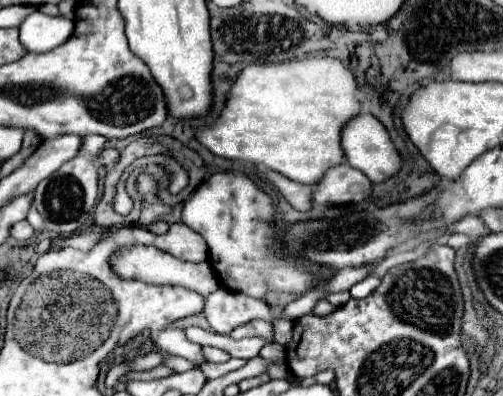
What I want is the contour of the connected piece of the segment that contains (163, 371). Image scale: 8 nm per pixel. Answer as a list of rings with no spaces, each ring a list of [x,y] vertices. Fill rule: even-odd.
[[[157,367],[157,369],[151,369],[151,371],[143,371],[143,373],[129,373],[127,379],[155,379],[155,377],[169,377],[169,375],[175,375],[175,371],[171,367]]]

